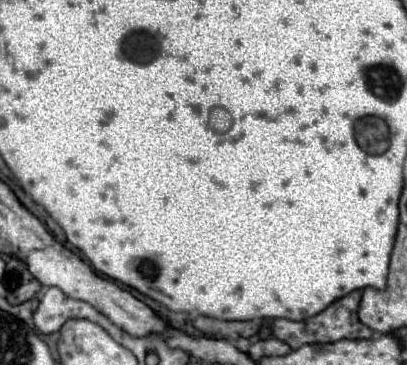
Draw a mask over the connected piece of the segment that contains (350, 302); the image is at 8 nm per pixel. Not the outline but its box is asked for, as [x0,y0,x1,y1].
[272,291,372,349]

